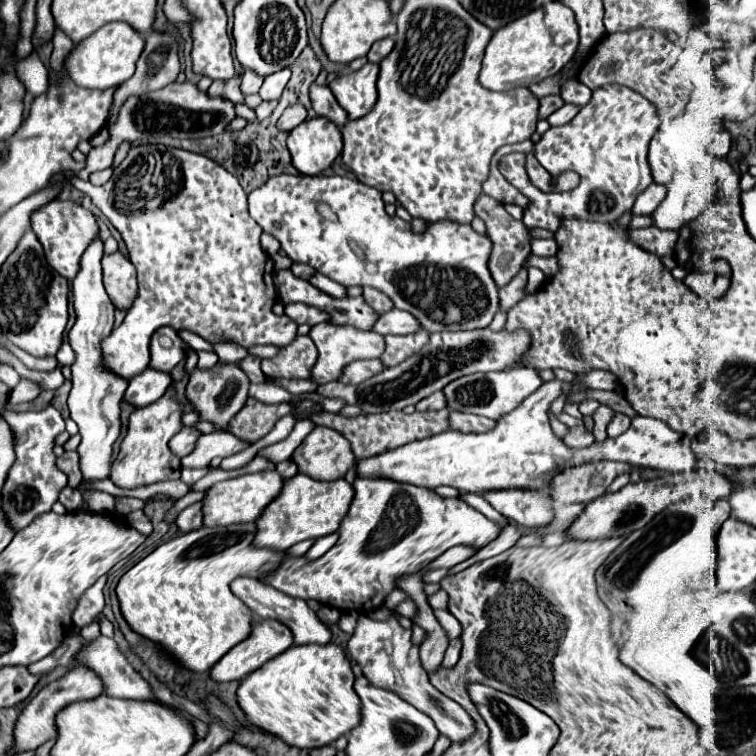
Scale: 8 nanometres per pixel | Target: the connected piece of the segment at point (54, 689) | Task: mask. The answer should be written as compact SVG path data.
M73 667L71 671L67 671L63 677L59 677L57 681L45 685L33 699L29 699L29 703L25 705L25 709L21 711L17 725L15 725L15 747L13 753L17 751L27 751L27 749L37 749L39 745L43 745L49 739L57 737L57 725L55 725L55 715L67 707L67 703L75 703L75 701L83 701L83 699L95 699L97 695L101 695L105 691L101 677L85 667Z

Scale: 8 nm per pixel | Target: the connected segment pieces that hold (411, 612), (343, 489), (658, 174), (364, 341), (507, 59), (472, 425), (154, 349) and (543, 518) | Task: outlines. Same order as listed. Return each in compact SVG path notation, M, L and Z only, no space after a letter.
M407 599L407 601L403 601L403 603L399 603L399 605L395 607L395 613L413 621L413 617L417 615L417 605L415 605L413 601L409 601L409 599Z
M297 473L293 479L285 481L285 493L281 493L281 497L277 497L277 501L273 501L273 505L257 519L257 545L285 551L305 539L319 539L335 533L349 511L353 495L355 491L345 479L317 481Z
M653 145L653 149L649 151L649 163L653 169L653 181L659 185L669 185L669 181L673 179L675 173L675 165L673 159L669 157L669 153L663 153L661 145Z
M319 323L311 329L309 337L313 339L313 343L319 349L319 359L317 359L317 365L313 367L313 377L311 377L317 385L323 385L327 381L339 381L339 377L343 375L343 369L351 361L357 361L357 359L369 359L369 377L373 377L385 369L385 367L381 367L379 359L373 359L373 357L379 357L383 353L385 341L381 335L377 335L373 331L361 331L361 329L353 329L353 327Z
M559 1L545 3L493 33L485 49L479 81L493 91L505 91L509 85L531 85L559 73L575 57L577 45L579 29L573 11Z
M449 411L449 427L461 433L485 433L493 429L493 419L481 415L469 415L459 411Z
M161 327L151 341L151 363L149 367L161 369L161 371L171 371L177 363L187 357L187 351L191 347L179 337L177 331L169 327Z
M499 491L483 495L493 509L503 517L527 527L541 527L553 519L553 501L547 493L529 491Z

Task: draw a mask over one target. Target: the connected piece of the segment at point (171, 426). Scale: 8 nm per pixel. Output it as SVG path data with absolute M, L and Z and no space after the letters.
M173 387L167 389L163 399L159 399L147 407L135 409L129 417L129 429L127 429L127 435L121 443L119 455L113 461L111 481L123 489L135 489L141 485L179 479L181 477L181 473L179 473L181 471L181 459L169 451L167 443L175 433L181 431L181 427L183 427L181 425L181 407L175 399Z

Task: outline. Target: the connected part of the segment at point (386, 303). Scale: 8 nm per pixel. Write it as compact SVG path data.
M363 289L363 297L375 309L375 313L379 313L379 315L393 309L393 301L385 293L381 293L377 289Z

